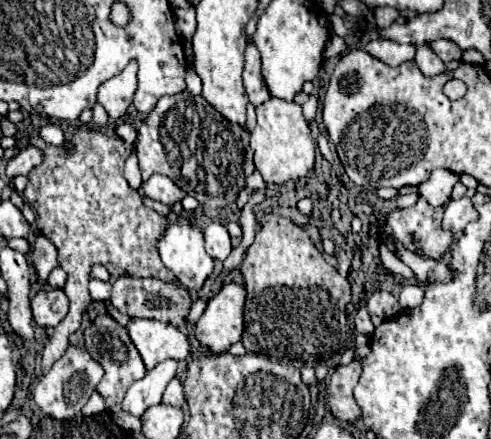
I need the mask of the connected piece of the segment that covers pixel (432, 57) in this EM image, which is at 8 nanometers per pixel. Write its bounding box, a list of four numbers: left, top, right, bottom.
[414,45,446,77]

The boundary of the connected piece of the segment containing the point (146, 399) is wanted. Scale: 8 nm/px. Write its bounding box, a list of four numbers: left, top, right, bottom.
[122,361,176,417]

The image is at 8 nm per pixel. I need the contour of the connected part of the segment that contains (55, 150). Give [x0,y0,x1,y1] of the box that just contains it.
[24,127,174,373]

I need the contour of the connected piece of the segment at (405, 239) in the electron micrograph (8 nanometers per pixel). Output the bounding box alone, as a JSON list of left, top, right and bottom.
[370,197,452,259]

